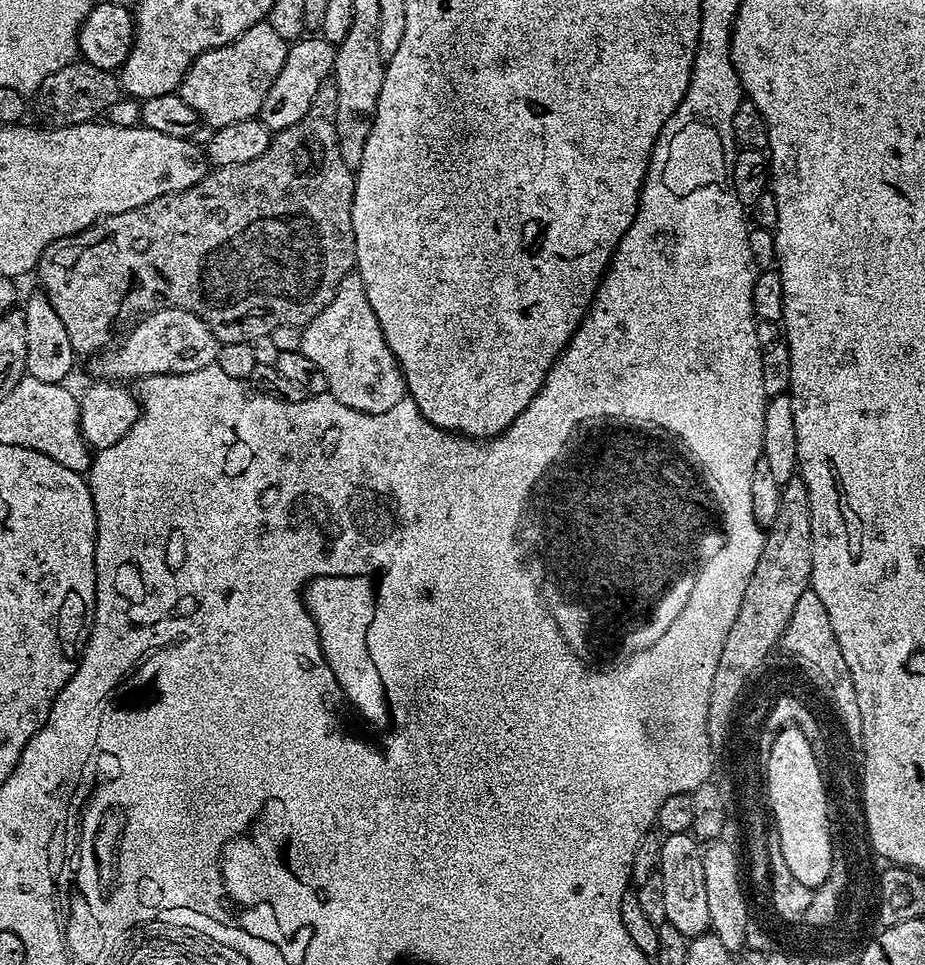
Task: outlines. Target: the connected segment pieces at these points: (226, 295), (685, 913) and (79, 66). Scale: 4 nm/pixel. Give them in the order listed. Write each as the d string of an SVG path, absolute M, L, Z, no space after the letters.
M329 82L320 87L318 94L314 94L314 102L310 102L310 110L306 110L305 116L299 122L294 122L294 126L275 133L266 154L254 158L254 162L242 162L221 168L213 167L207 176L202 177L198 183L187 188L185 192L159 196L146 206L138 206L134 210L126 210L122 214L114 214L105 220L99 220L97 224L82 230L77 236L55 240L44 251L40 259L38 265L40 284L44 287L45 294L48 295L49 306L56 311L56 316L60 319L57 320L59 327L64 328L66 334L70 334L70 346L77 357L84 358L96 351L99 353L113 343L111 332L124 320L124 303L127 302L128 296L140 314L161 306L190 310L198 318L202 318L202 322L206 322L206 326L210 326L210 330L221 344L230 342L246 344L260 336L269 335L283 324L303 326L310 323L318 314L322 314L322 310L326 310L326 306L330 306L342 278L346 278L346 274L350 274L356 266L356 243L352 225L352 203L354 202L356 177L353 169L348 168L346 162L342 162L342 154L338 154L337 118L338 90L335 83Z
M674 832L660 841L660 866L662 902L666 902L666 921L683 936L703 936L710 929L710 910L706 903L706 878L702 871L701 841L688 832Z
M73 62L62 66L34 93L34 108L44 112L49 125L54 128L65 128L75 124L87 124L103 117L114 102L122 99L122 89L116 72L107 72L87 62Z

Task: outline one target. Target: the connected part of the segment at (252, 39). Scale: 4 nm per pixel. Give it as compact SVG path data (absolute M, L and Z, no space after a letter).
M266 22L250 26L234 42L199 56L186 70L178 95L212 130L259 117L262 102L270 86L274 86L274 78L282 74L282 62L286 62L289 47L289 41L278 38L274 26Z

